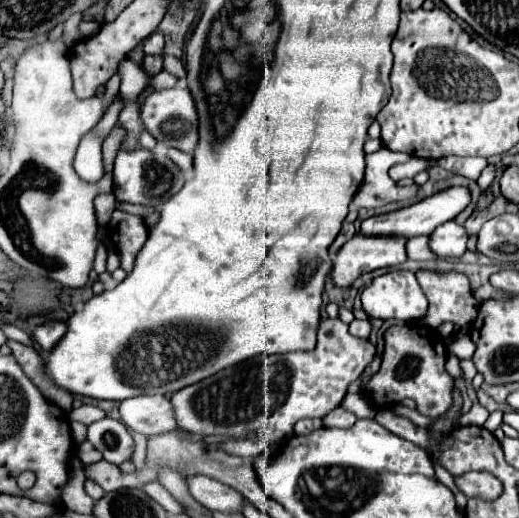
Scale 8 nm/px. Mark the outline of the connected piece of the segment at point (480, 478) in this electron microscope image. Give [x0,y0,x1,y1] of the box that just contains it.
[453,471,503,501]

